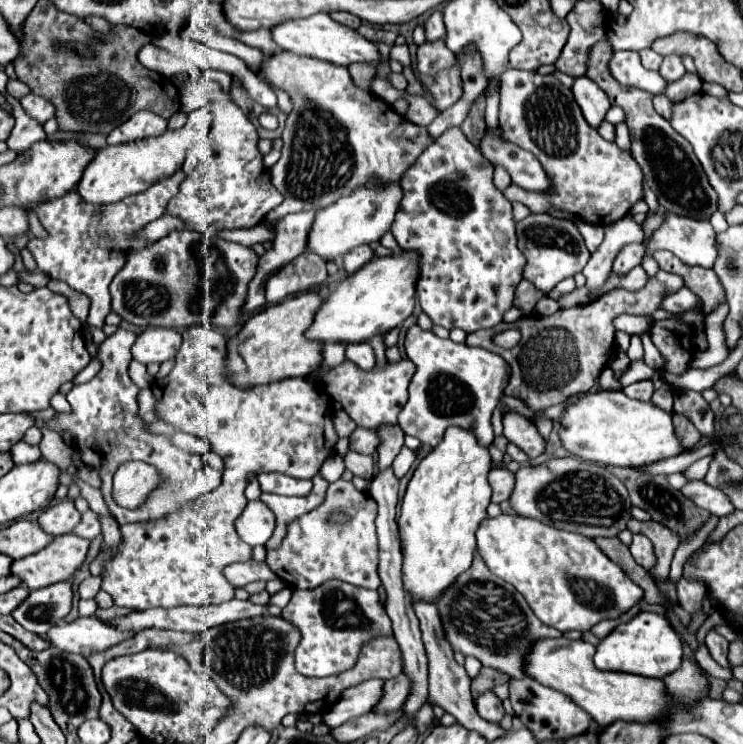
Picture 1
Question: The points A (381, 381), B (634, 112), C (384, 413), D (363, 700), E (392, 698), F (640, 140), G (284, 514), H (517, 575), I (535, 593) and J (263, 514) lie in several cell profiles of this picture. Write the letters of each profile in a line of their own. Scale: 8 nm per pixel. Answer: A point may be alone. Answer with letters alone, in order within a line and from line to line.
A C
B F
D
E
G
H I
J

